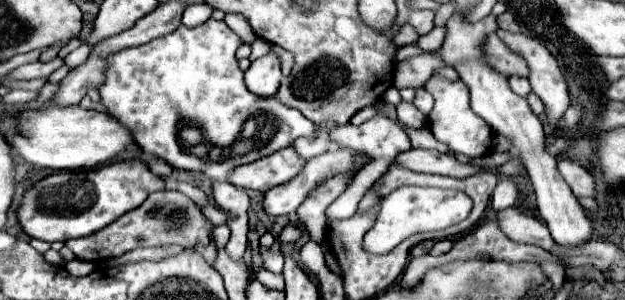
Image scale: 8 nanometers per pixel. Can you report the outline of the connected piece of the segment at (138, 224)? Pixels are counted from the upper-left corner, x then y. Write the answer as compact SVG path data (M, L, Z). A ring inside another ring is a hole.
M158 191L148 195L148 199L140 207L122 215L102 231L80 239L70 239L66 241L66 245L74 251L78 259L102 261L110 257L120 257L136 247L166 247L166 245L206 247L210 243L212 229L214 229L212 221L202 215L202 211L196 207L196 203L190 197L186 197L180 191Z

